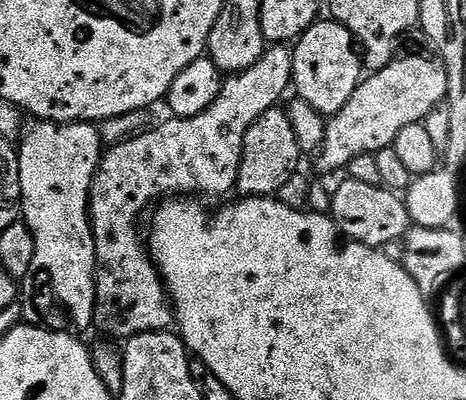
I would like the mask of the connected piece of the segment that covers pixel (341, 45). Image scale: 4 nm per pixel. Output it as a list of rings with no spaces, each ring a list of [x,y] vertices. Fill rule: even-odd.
[[[331,18],[317,19],[315,24],[301,34],[292,48],[292,88],[295,95],[310,102],[310,106],[314,106],[314,110],[318,110],[325,118],[335,116],[338,110],[342,110],[342,106],[346,106],[346,102],[350,102],[362,79],[360,56],[356,48],[357,41],[346,25]]]

